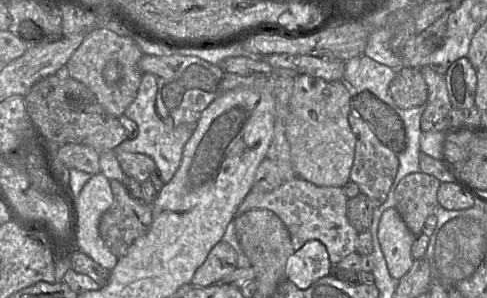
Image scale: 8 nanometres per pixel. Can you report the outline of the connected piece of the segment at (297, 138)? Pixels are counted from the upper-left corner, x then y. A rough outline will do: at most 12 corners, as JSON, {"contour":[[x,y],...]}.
{"contour":[[295,78],[285,135],[296,175],[350,180],[353,91]]}

